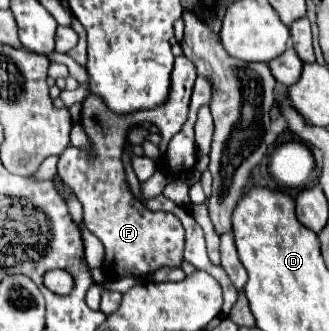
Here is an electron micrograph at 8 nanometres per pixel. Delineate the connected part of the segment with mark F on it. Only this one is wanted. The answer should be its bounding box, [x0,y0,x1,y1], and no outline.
[58,55,196,279]

